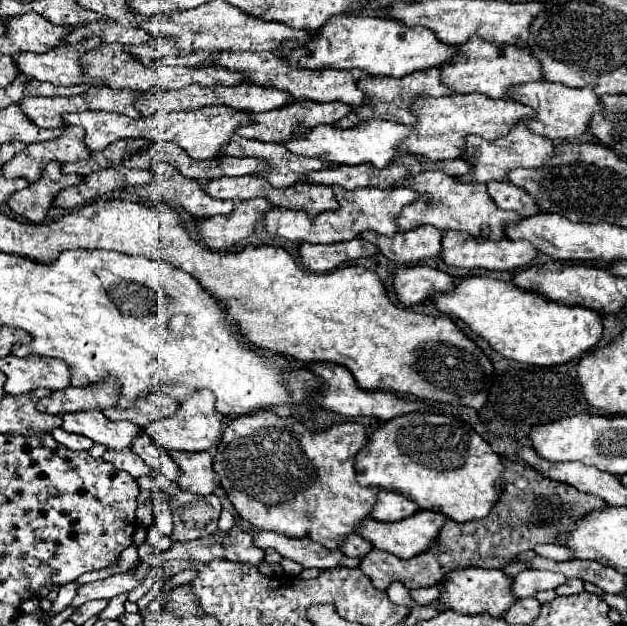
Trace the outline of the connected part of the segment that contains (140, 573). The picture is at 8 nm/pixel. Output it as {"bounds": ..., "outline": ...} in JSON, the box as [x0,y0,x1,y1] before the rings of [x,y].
{"bounds":[71,562,152,610],"outline":[[[138,562],[134,572],[114,574],[114,576],[108,576],[104,580],[96,580],[96,582],[84,584],[84,586],[80,586],[78,596],[73,599],[71,606],[74,610],[77,610],[88,600],[98,600],[98,598],[108,598],[110,600],[110,598],[114,598],[118,594],[128,594],[138,584],[142,584],[148,578],[150,572],[152,572],[152,564]]]}

